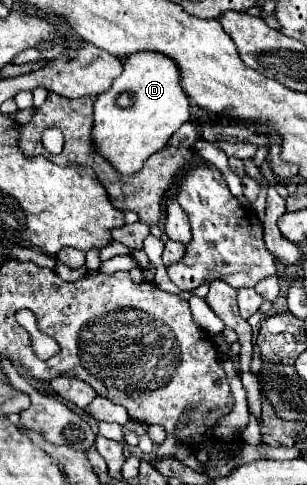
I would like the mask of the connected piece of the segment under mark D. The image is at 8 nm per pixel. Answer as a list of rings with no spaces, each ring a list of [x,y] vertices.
[[[136,52],[122,60],[124,70],[122,74],[112,82],[110,90],[96,96],[94,102],[94,128],[92,128],[92,140],[96,144],[96,150],[104,154],[116,166],[122,174],[134,174],[142,168],[142,164],[158,150],[162,150],[170,136],[190,120],[190,100],[184,94],[182,88],[182,76],[180,68],[174,60],[160,52]]]

